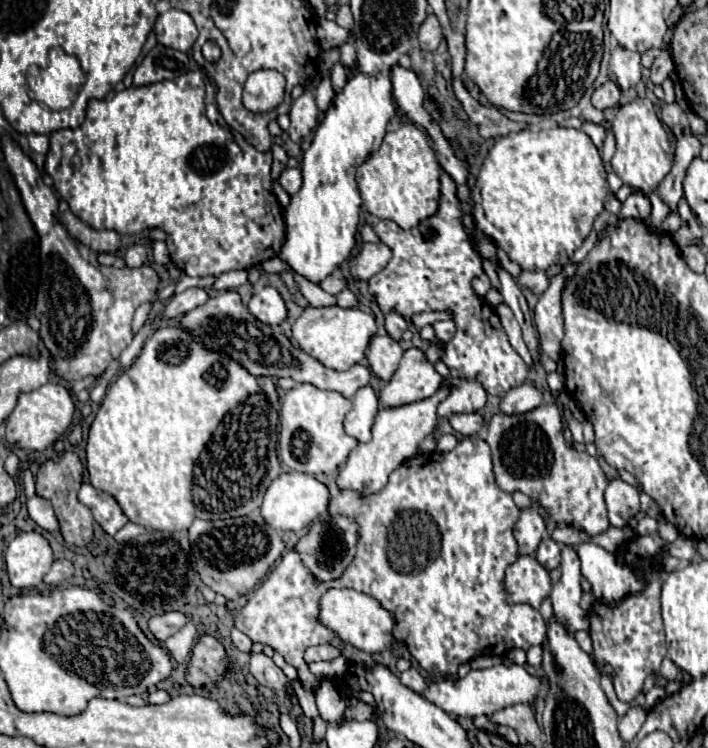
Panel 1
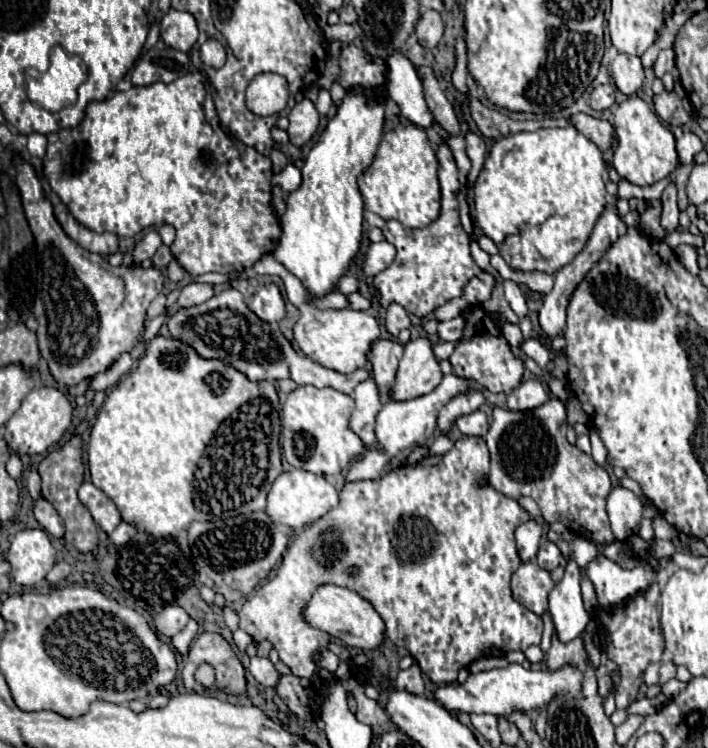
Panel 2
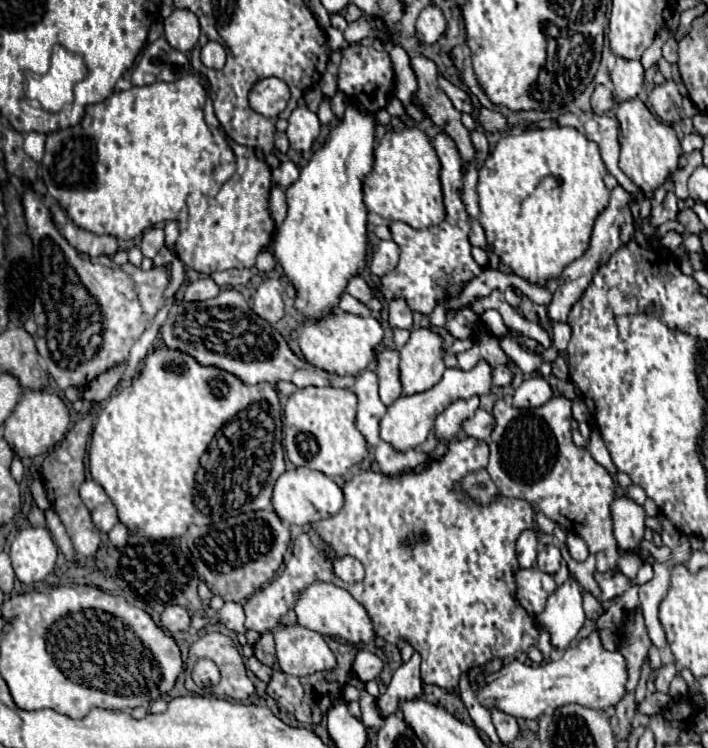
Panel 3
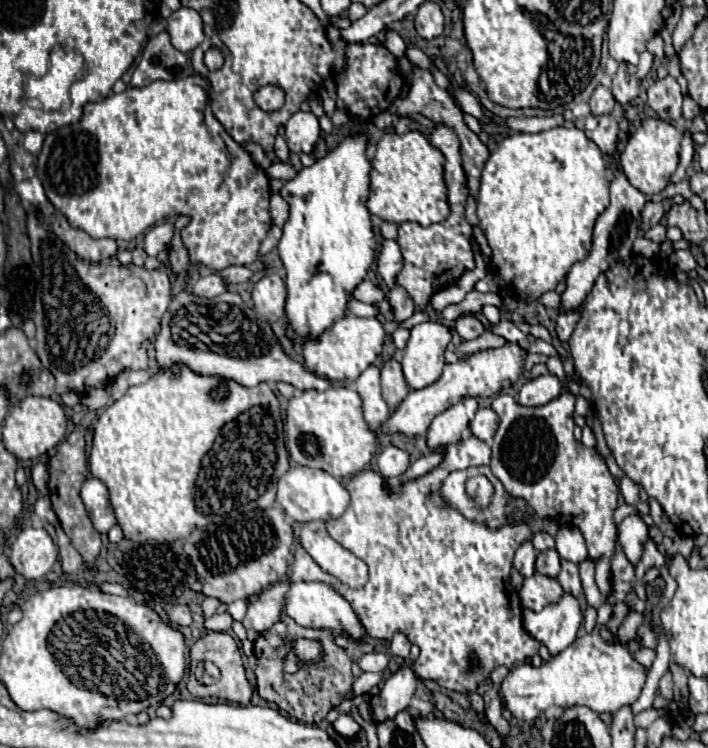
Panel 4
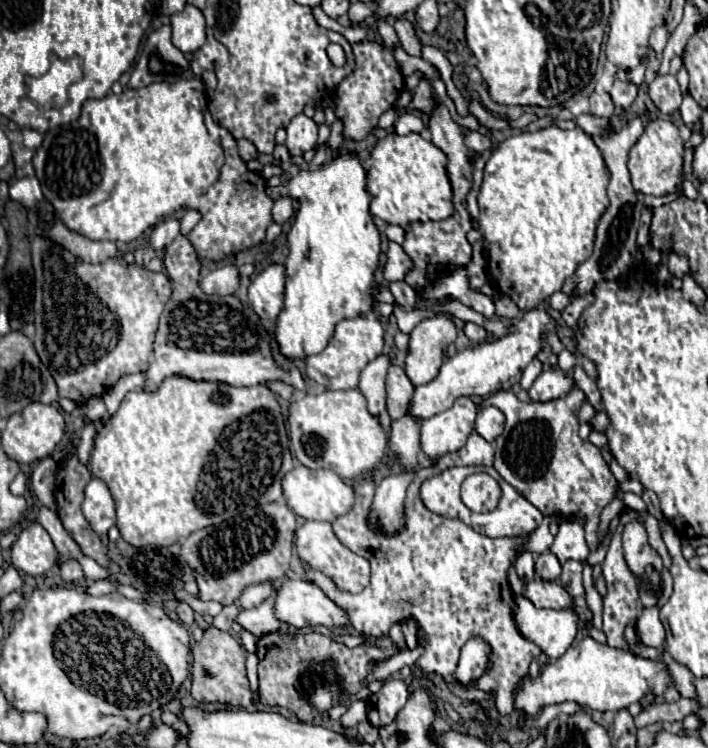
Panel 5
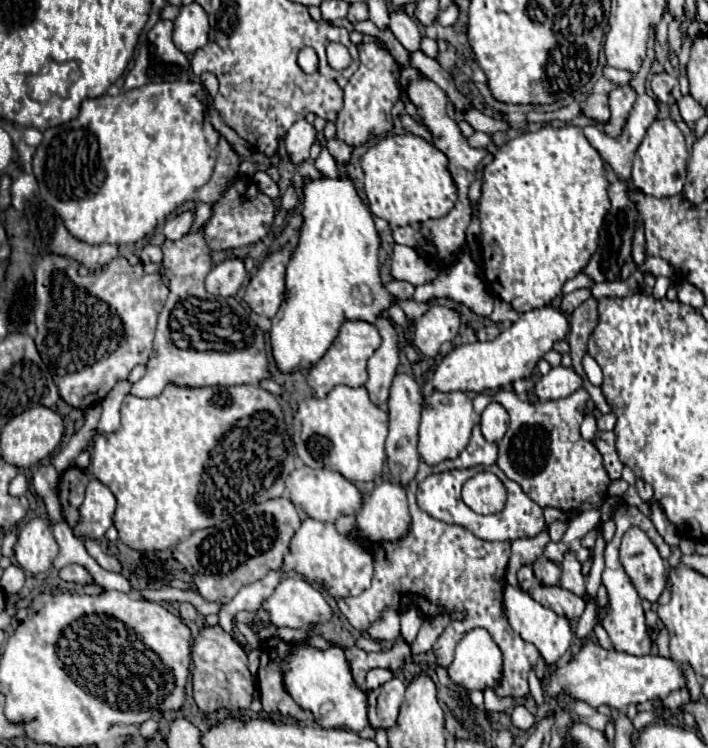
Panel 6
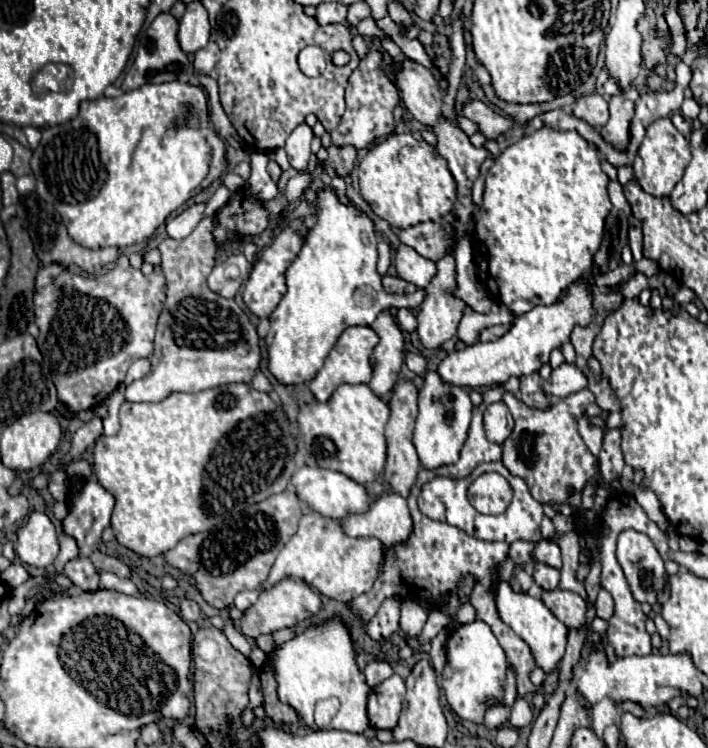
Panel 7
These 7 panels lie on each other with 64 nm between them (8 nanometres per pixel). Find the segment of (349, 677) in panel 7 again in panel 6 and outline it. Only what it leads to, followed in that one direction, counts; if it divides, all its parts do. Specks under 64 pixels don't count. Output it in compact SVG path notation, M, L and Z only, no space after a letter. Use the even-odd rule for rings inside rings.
M296 644L284 666L284 684L286 684L286 690L292 694L292 698L302 708L308 708L308 710L314 708L314 712L318 712L322 704L334 702L334 706L338 706L338 714L340 714L338 724L342 724L354 732L360 732L362 728L368 726L366 694L354 684L342 648L332 646L330 650L320 652L312 646Z

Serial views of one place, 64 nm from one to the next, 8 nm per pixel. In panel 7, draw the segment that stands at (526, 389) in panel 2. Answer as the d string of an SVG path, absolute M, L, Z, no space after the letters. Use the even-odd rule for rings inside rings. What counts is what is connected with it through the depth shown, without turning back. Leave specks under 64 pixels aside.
M564 362L556 370L552 370L548 380L542 382L542 390L544 394L548 394L548 398L564 398L586 388L586 384L586 376L574 364Z

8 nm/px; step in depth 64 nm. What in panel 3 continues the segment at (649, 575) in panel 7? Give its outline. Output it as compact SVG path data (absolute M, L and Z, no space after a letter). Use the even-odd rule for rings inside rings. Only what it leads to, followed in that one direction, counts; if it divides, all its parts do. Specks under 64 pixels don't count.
M626 494L614 496L610 504L612 522L614 522L614 536L618 546L626 552L636 552L638 544L644 536L644 508L636 504Z

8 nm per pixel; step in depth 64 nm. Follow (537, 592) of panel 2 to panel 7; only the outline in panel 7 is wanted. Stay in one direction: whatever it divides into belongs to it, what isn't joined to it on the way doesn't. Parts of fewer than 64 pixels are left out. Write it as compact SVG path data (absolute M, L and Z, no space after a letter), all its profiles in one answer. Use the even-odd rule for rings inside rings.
M544 590L542 602L554 612L554 616L564 622L568 628L578 628L584 624L586 614L586 602L574 592L568 590Z

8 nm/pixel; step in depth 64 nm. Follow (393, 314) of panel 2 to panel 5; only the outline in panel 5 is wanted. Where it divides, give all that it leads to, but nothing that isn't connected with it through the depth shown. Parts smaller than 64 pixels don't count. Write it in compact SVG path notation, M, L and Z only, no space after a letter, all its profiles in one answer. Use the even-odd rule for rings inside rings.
M394 282L390 284L390 292L394 296L394 300L398 302L398 306L404 310L404 312L412 312L416 308L416 290L410 288L406 282Z

